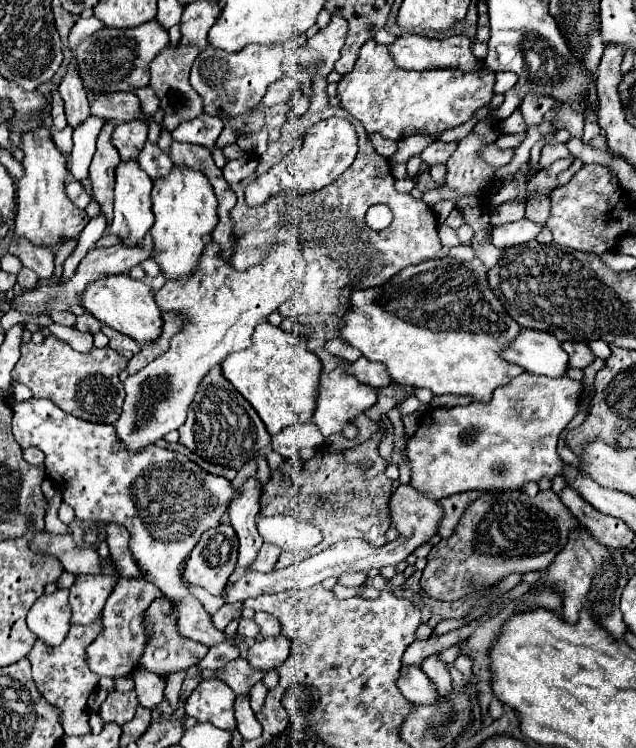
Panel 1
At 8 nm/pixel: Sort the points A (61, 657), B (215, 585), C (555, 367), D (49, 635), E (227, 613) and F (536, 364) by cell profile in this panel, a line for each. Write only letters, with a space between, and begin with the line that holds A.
A
B
C F
D
E

